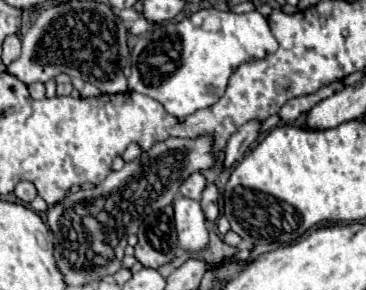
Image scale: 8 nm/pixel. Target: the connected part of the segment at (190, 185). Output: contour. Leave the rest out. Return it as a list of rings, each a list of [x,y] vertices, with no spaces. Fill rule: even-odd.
[[[196,172],[180,186],[180,194],[186,198],[192,198],[192,200],[200,200],[204,188],[206,188],[206,178],[200,172]]]

